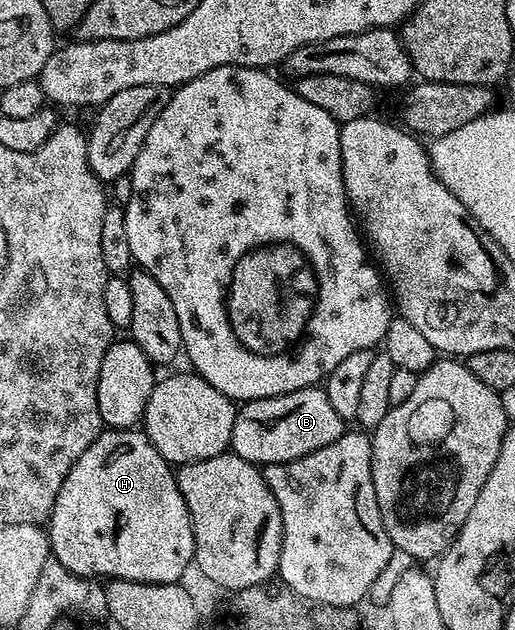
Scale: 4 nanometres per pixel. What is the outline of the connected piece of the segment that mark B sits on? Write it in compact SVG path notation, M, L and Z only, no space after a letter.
M313 387L290 391L286 395L274 395L257 401L245 401L236 410L234 427L232 428L231 452L237 453L251 465L267 467L270 465L285 465L294 459L302 459L330 443L334 443L346 431L345 418L330 407L327 388Z

